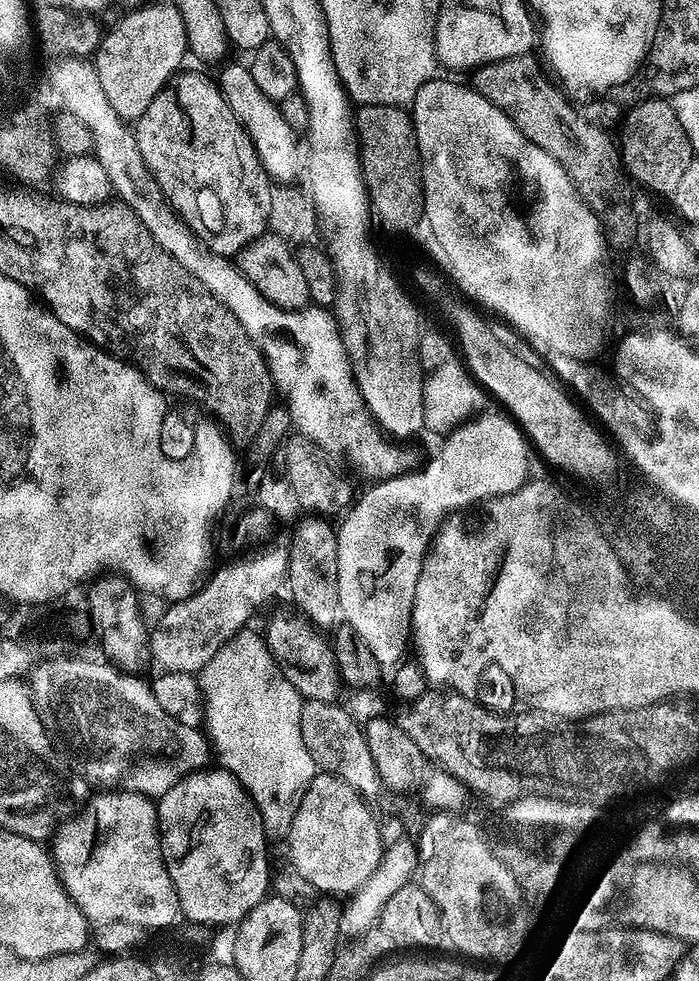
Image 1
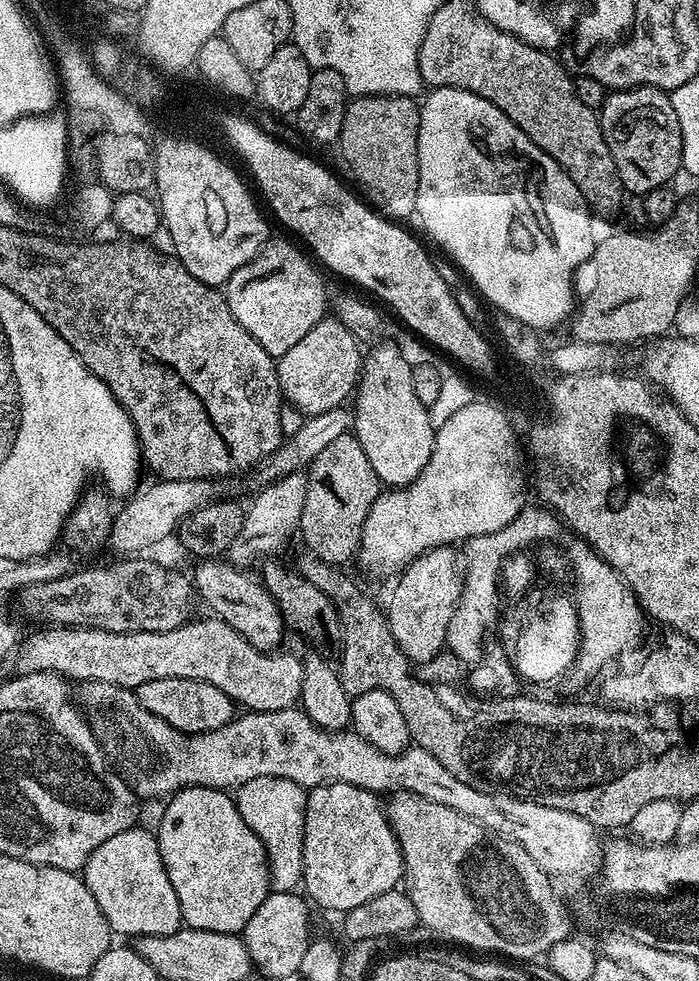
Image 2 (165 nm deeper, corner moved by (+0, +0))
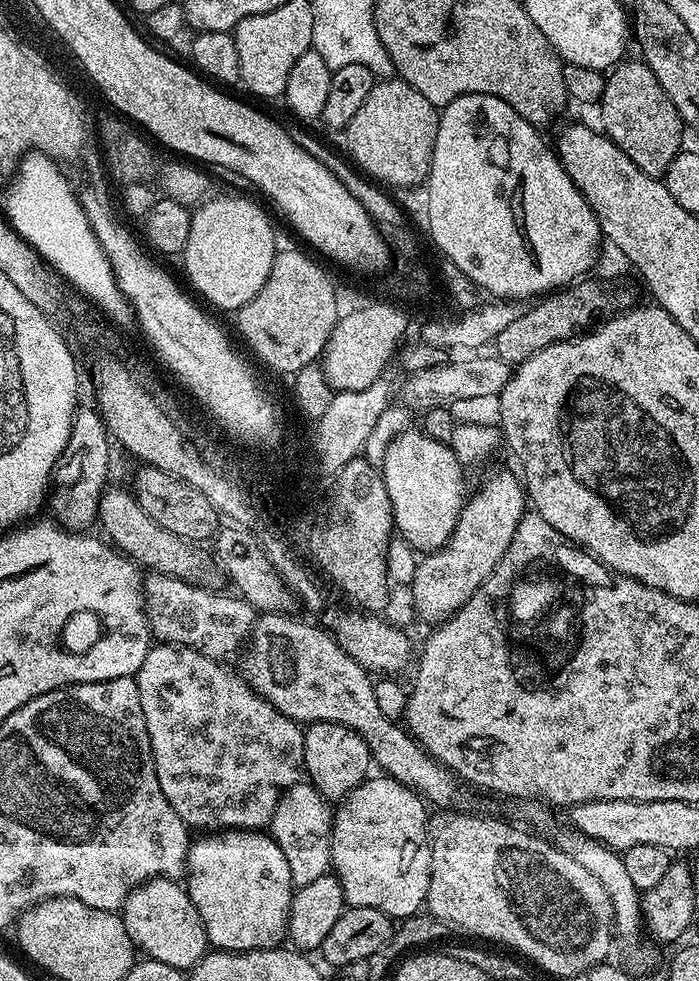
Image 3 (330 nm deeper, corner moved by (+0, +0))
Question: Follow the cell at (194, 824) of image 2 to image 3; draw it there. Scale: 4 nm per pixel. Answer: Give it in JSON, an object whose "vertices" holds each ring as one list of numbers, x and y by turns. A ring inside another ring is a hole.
{"vertices":[[216,830,211,834,204,834,201,840,193,839,188,846,188,866,186,869,186,887,188,897,194,902,198,914,202,918,202,926,208,935,209,945,222,952,249,952,255,948,274,948,285,939,288,927,288,912,292,909,294,885,290,874,290,865,286,863,286,854,277,846,271,835,260,830]]}

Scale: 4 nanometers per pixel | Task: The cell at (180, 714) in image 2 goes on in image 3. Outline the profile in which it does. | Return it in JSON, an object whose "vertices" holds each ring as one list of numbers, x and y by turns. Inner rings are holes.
{"vertices":[[153,643,146,658,142,658,142,666,136,671,134,679,138,686,138,698,142,698,142,714,146,718,146,730,150,734,158,782,162,786,162,794,166,794,166,802,174,806,178,818,182,818,182,822,187,824,189,829,264,830,271,825,272,815,281,794,287,788,301,783,304,772,304,728,297,721,282,714,273,704,266,702,266,698,259,696,235,671,232,673,224,667,226,666,221,661,212,660,194,648,181,648,179,644]]}

